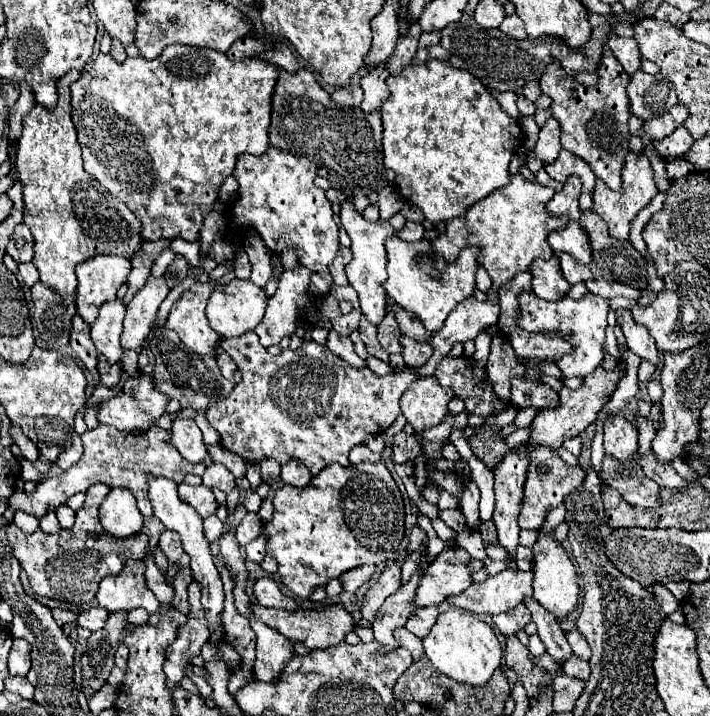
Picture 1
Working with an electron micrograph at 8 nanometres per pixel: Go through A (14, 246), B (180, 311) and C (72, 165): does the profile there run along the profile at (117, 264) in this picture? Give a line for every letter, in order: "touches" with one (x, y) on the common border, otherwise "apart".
A: apart
B: apart
C: touches (92, 257)

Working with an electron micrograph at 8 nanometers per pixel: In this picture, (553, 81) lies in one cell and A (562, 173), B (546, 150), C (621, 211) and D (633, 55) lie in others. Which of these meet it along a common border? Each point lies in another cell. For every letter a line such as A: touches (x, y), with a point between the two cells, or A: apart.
A: touches (581, 158)
B: touches (559, 130)
C: touches (620, 176)
D: touches (616, 59)

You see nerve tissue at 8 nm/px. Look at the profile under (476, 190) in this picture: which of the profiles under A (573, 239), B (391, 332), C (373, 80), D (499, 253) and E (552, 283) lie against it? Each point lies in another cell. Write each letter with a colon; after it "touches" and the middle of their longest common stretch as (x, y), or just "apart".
A: apart
B: apart
C: touches (388, 92)
D: touches (480, 200)
E: apart

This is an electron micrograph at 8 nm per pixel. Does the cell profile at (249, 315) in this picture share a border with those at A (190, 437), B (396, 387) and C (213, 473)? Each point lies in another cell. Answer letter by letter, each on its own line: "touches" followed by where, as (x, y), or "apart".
A: apart
B: touches (238, 335)
C: apart

